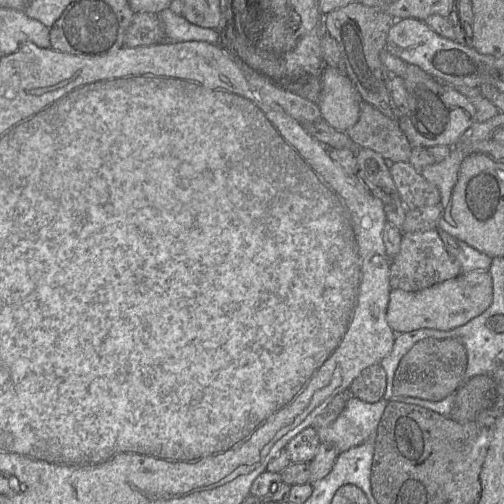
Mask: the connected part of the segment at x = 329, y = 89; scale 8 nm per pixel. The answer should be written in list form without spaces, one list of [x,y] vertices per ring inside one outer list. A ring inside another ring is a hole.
[[[325,66],[321,73],[321,92],[317,102],[322,118],[333,128],[347,132],[359,118],[361,98],[349,77]]]

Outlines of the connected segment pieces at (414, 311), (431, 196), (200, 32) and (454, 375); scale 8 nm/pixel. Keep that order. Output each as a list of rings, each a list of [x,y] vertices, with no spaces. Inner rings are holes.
[[[474,270],[417,292],[390,291],[387,322],[395,333],[422,328],[451,330],[482,314],[493,300],[493,284],[488,271]]]
[[[393,163],[389,172],[407,210],[440,204],[438,188],[427,181],[410,163]]]
[[[169,8],[161,11],[159,17],[164,25],[166,41],[205,41],[220,43],[219,30],[204,28],[190,23],[184,16],[173,13]]]
[[[428,338],[417,342],[400,360],[395,372],[393,398],[414,397],[441,401],[465,382],[468,356],[464,344],[455,338]]]

